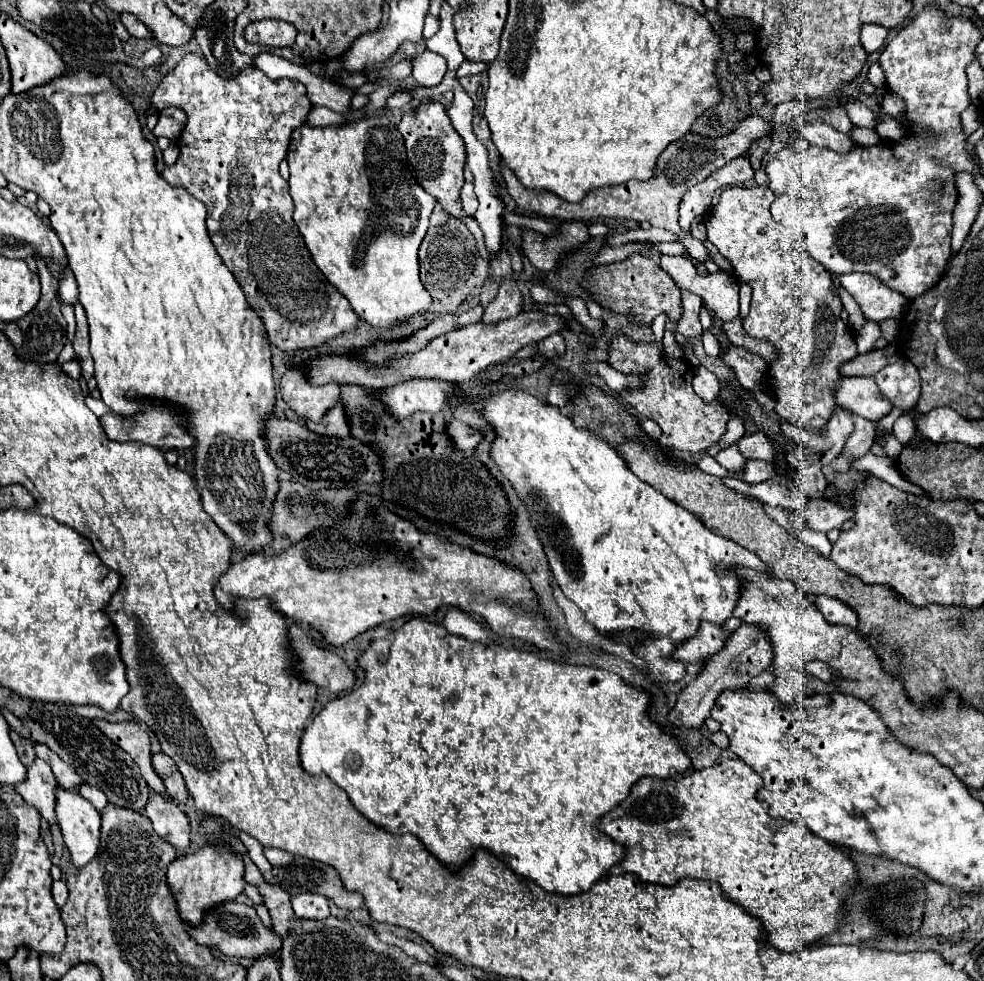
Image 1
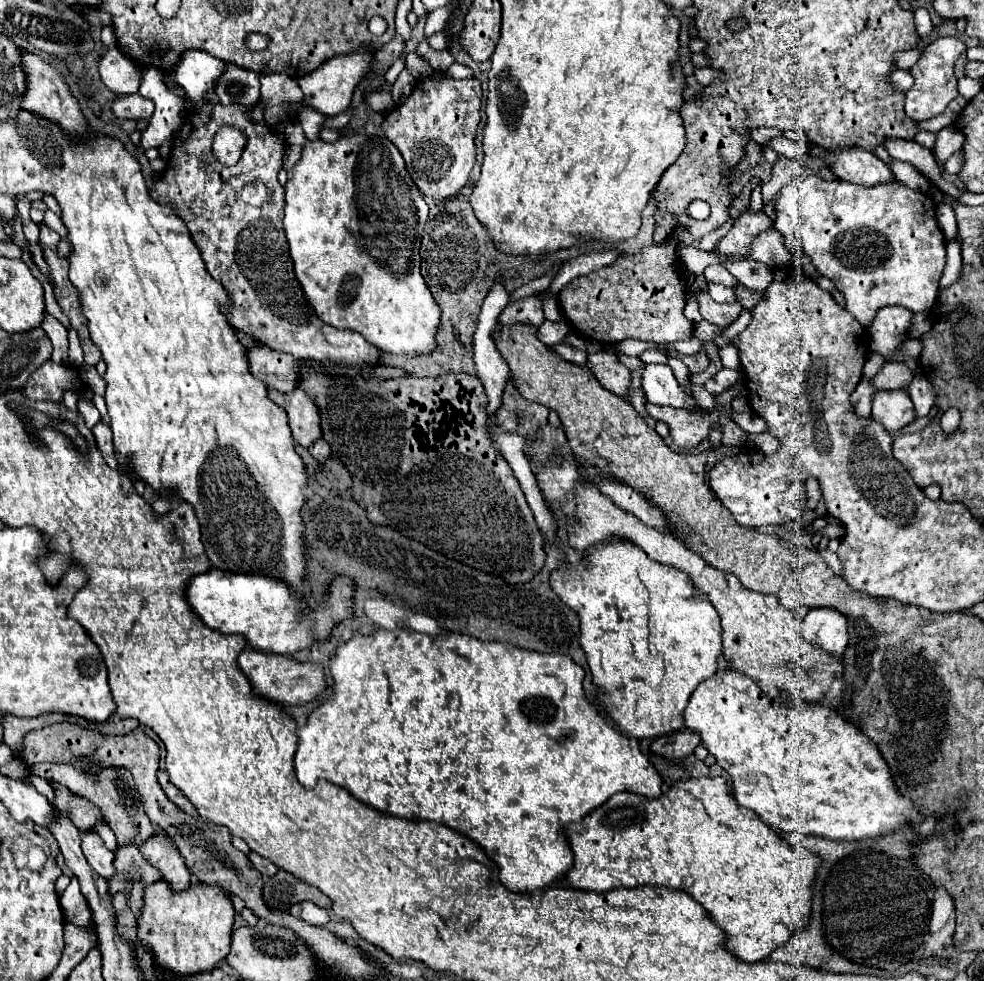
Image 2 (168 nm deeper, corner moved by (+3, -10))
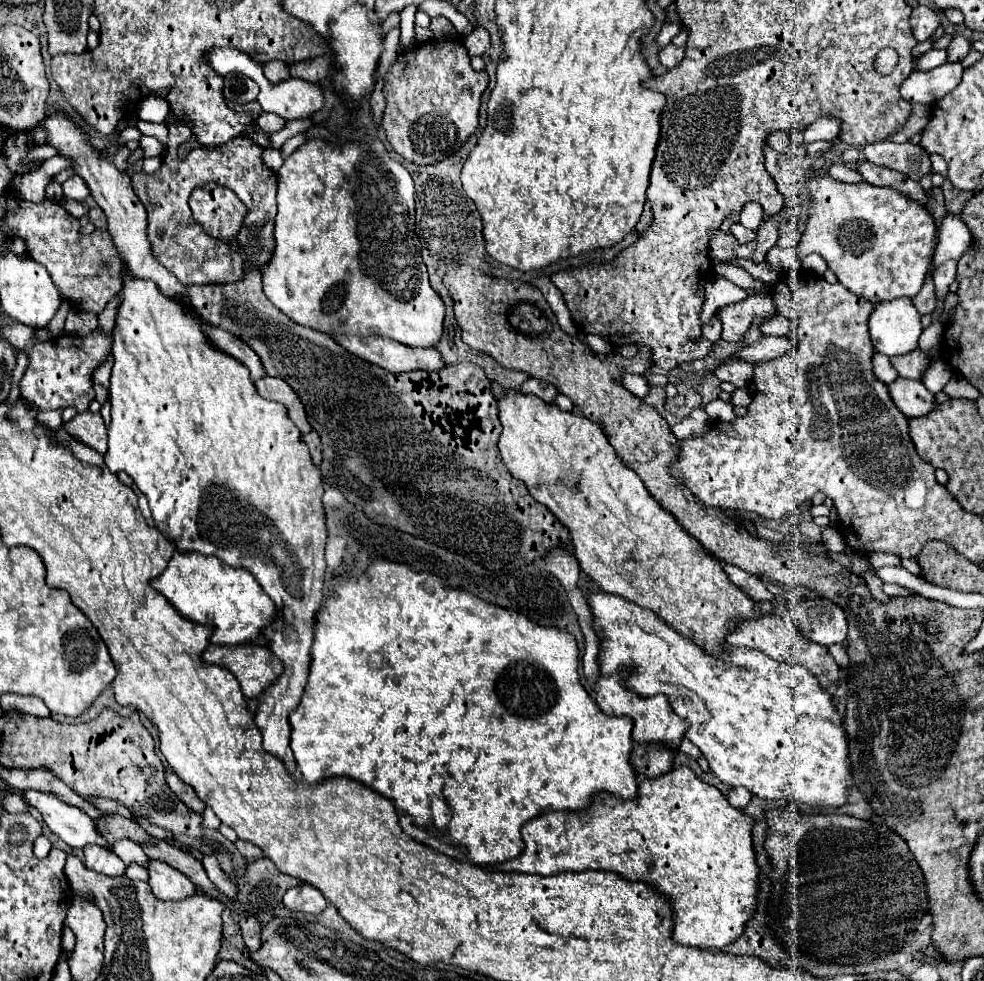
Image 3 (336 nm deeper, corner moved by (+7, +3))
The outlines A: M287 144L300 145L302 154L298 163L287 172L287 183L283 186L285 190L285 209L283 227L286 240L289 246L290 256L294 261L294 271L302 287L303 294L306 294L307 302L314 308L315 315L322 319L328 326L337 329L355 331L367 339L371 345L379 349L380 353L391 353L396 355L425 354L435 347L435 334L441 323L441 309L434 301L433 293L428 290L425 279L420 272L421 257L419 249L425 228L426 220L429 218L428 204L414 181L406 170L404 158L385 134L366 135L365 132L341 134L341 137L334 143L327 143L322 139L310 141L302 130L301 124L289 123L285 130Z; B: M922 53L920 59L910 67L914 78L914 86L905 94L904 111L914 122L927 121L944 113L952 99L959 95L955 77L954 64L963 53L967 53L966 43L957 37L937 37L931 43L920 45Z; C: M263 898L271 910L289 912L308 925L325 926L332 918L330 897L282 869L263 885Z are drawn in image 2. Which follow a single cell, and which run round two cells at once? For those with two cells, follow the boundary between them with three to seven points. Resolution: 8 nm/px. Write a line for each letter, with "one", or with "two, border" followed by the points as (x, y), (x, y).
A: one
B: one
C: two, border (289, 911), (294, 904), (306, 900), (310, 900), (329, 911)

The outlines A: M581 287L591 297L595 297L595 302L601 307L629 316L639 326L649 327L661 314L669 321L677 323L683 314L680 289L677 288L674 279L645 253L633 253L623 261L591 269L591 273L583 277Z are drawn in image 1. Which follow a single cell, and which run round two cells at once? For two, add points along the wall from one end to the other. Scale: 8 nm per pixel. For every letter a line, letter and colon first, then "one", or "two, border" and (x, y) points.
A: one

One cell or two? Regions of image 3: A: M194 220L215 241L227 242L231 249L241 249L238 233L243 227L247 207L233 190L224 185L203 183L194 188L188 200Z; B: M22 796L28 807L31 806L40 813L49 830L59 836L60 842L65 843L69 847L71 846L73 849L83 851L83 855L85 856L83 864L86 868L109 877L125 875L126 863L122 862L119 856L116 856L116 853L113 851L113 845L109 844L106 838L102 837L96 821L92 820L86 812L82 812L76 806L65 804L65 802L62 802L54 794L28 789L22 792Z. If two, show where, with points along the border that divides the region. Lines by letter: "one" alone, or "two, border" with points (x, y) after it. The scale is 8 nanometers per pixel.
A: one
B: two, border (83, 850), (87, 845), (96, 844), (112, 851)

